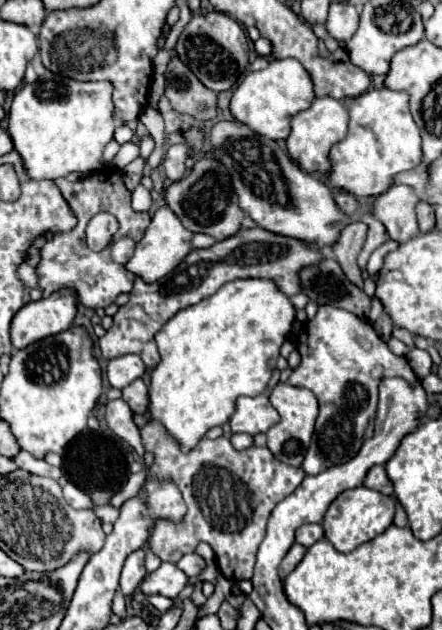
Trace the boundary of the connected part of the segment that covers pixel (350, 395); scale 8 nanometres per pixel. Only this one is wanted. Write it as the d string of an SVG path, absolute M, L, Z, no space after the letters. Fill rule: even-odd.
M319 307L317 315L305 323L305 329L297 337L297 349L301 353L301 363L289 377L289 383L295 387L305 387L315 393L319 401L319 417L315 423L315 445L317 449L309 451L309 459L303 461L303 469L307 475L317 475L325 471L327 467L347 463L353 459L353 455L363 445L363 435L369 425L369 419L377 411L377 389L381 383L381 371L383 377L409 377L415 379L411 365L405 357L399 357L389 351L387 343L377 335L373 325L365 319L359 319L357 315L349 311L341 311L339 307Z

